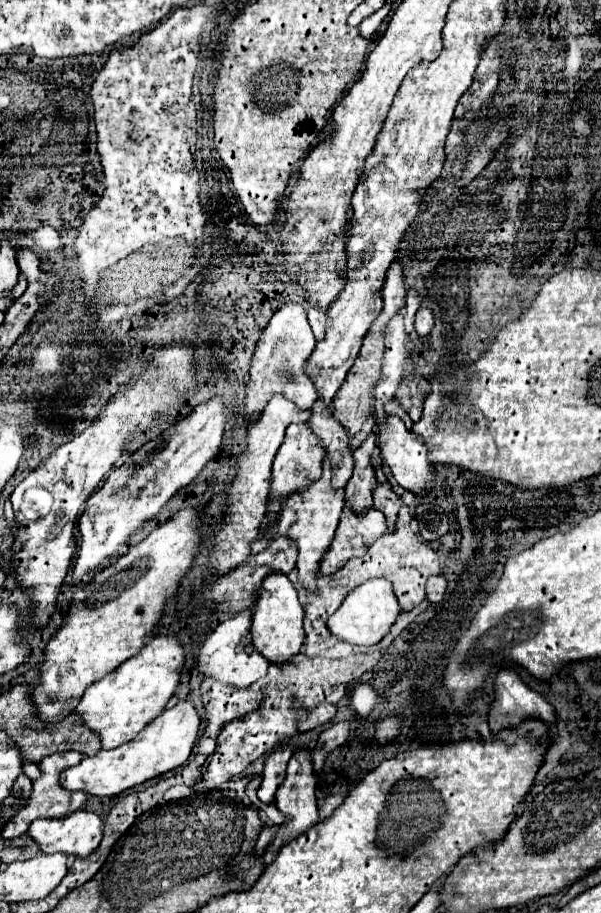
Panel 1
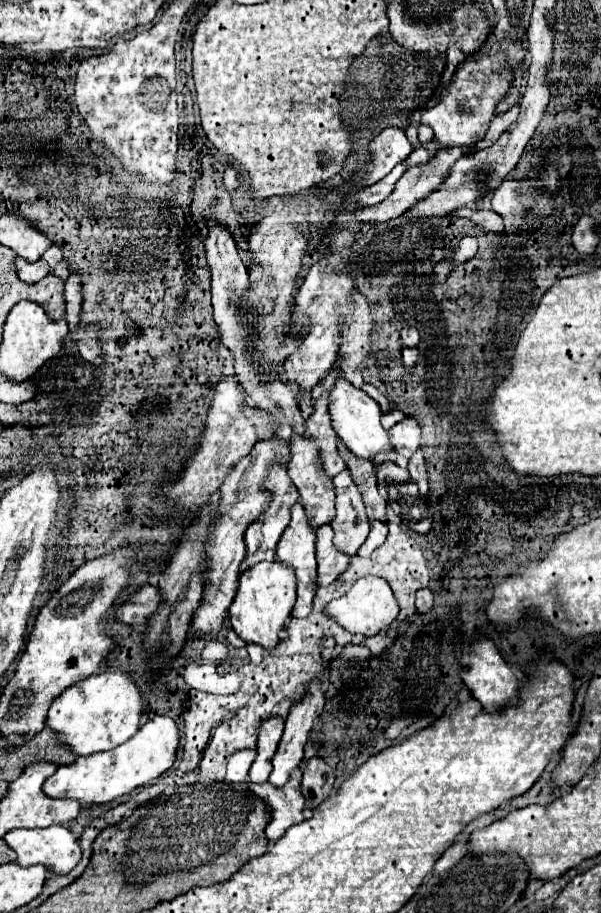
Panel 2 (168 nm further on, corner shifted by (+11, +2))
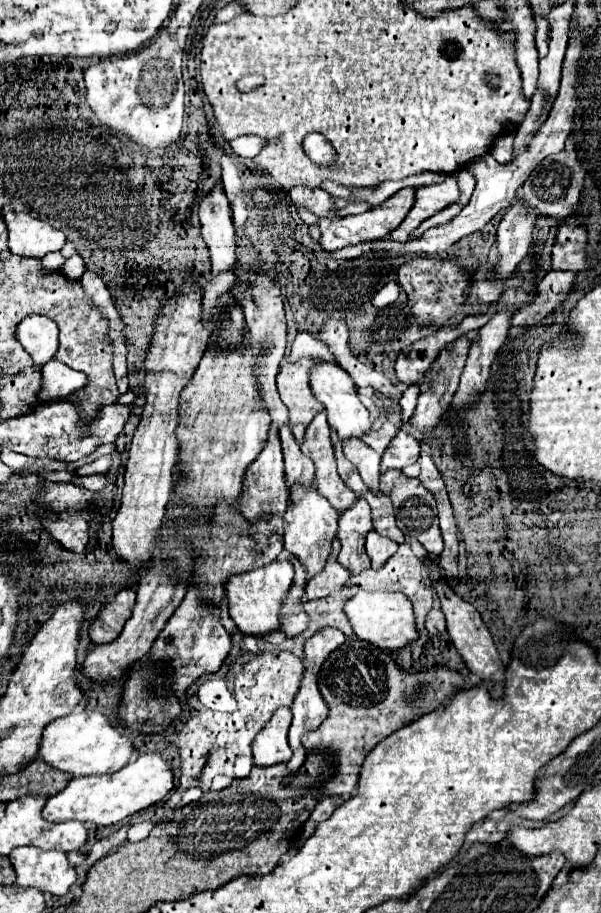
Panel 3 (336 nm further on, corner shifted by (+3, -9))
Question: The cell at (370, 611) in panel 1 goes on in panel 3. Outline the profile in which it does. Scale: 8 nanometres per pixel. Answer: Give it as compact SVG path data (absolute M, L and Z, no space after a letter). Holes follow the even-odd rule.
M360 590L356 596L352 596L344 604L344 614L348 616L352 630L360 640L370 642L372 646L378 646L382 650L396 650L418 638L418 632L414 626L412 604L400 592L364 592L364 590Z

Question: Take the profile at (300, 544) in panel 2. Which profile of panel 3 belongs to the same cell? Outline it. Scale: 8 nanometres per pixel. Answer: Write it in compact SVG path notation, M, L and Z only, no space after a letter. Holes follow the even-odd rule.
M290 554L288 560L292 562L296 574L294 574L292 590L288 594L288 602L284 602L282 632L286 632L286 636L294 636L308 628L308 614L304 612L304 600L302 600L306 588L306 568L294 554Z

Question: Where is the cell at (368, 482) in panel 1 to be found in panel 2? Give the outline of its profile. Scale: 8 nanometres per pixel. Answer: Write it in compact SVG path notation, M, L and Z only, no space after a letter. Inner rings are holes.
M348 469L334 477L336 493L336 519L330 523L334 529L334 545L346 555L356 555L364 539L368 537L368 515L362 503L362 495L354 485Z

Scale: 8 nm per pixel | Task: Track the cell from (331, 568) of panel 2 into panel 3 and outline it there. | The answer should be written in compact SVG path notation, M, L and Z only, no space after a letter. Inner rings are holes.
M336 538L332 544L332 554L330 554L326 566L306 586L306 598L308 600L330 596L332 592L340 590L346 584L346 580L350 578L350 572L344 566L340 566L336 560L338 552L340 552L340 540Z

